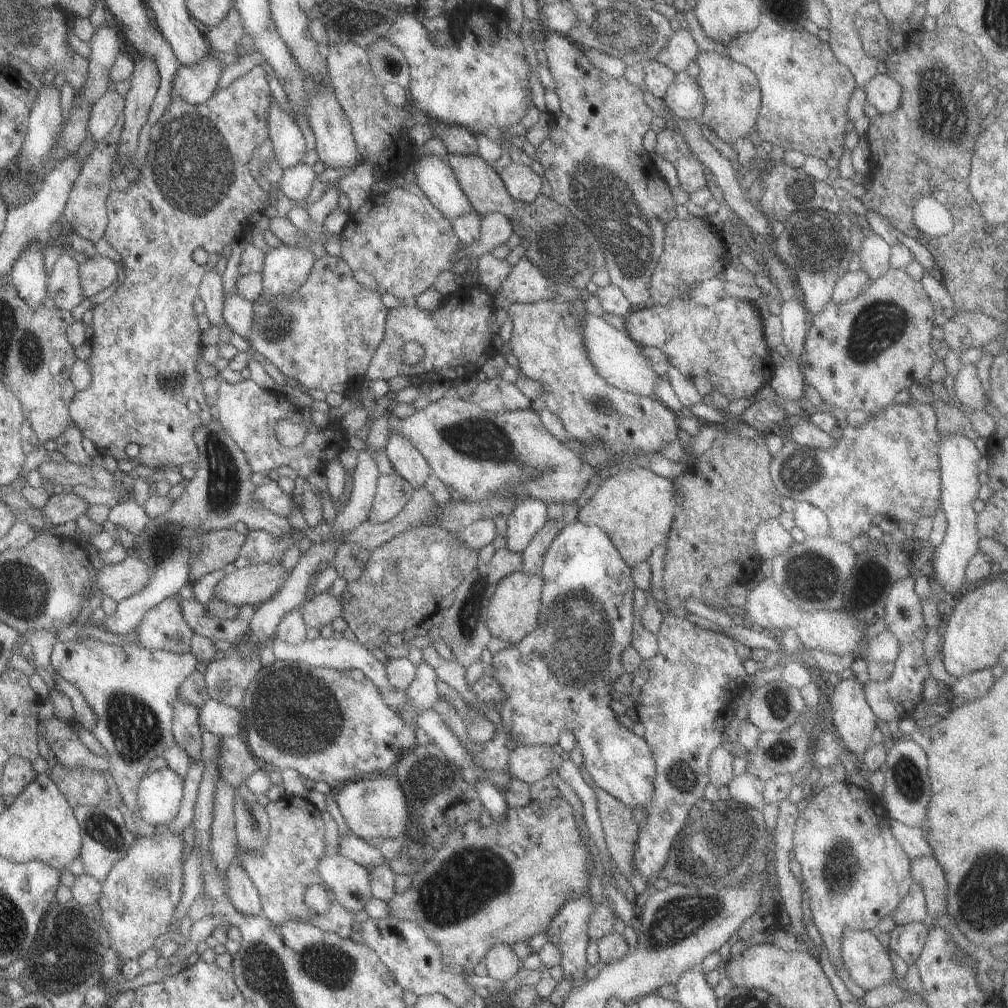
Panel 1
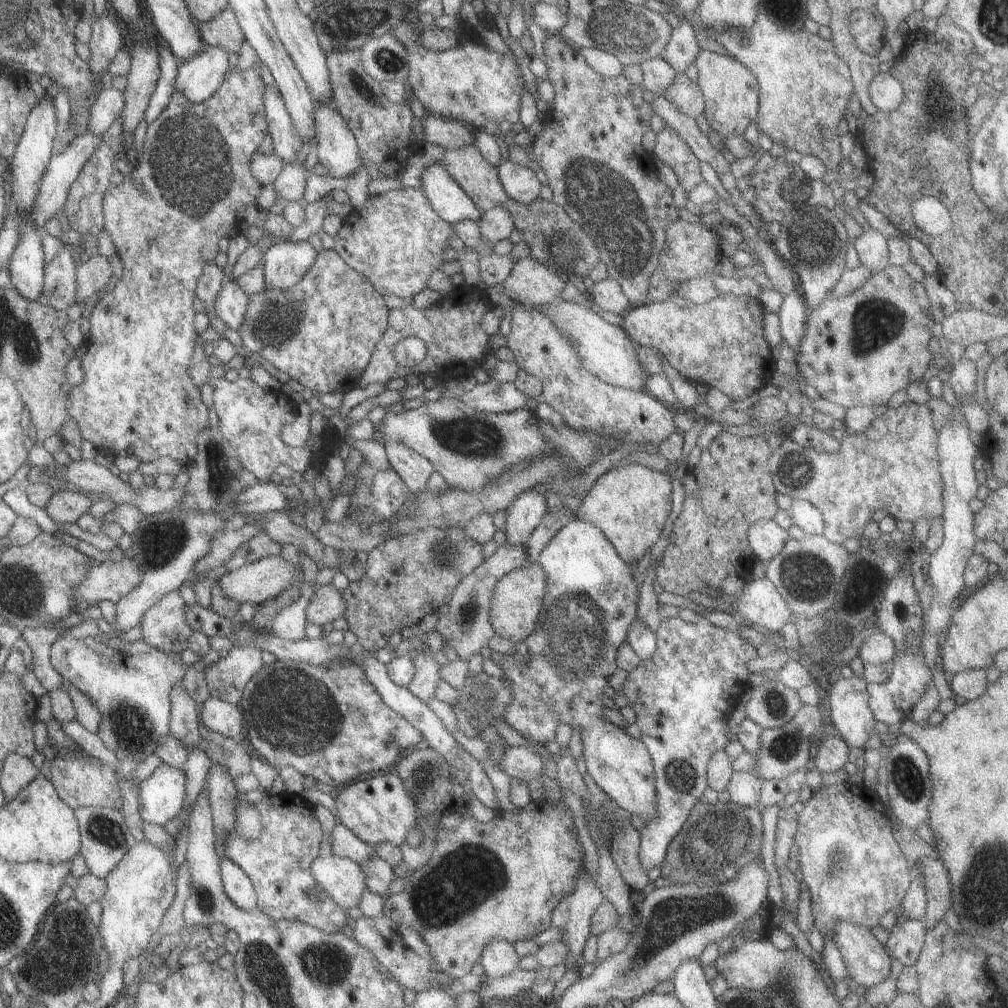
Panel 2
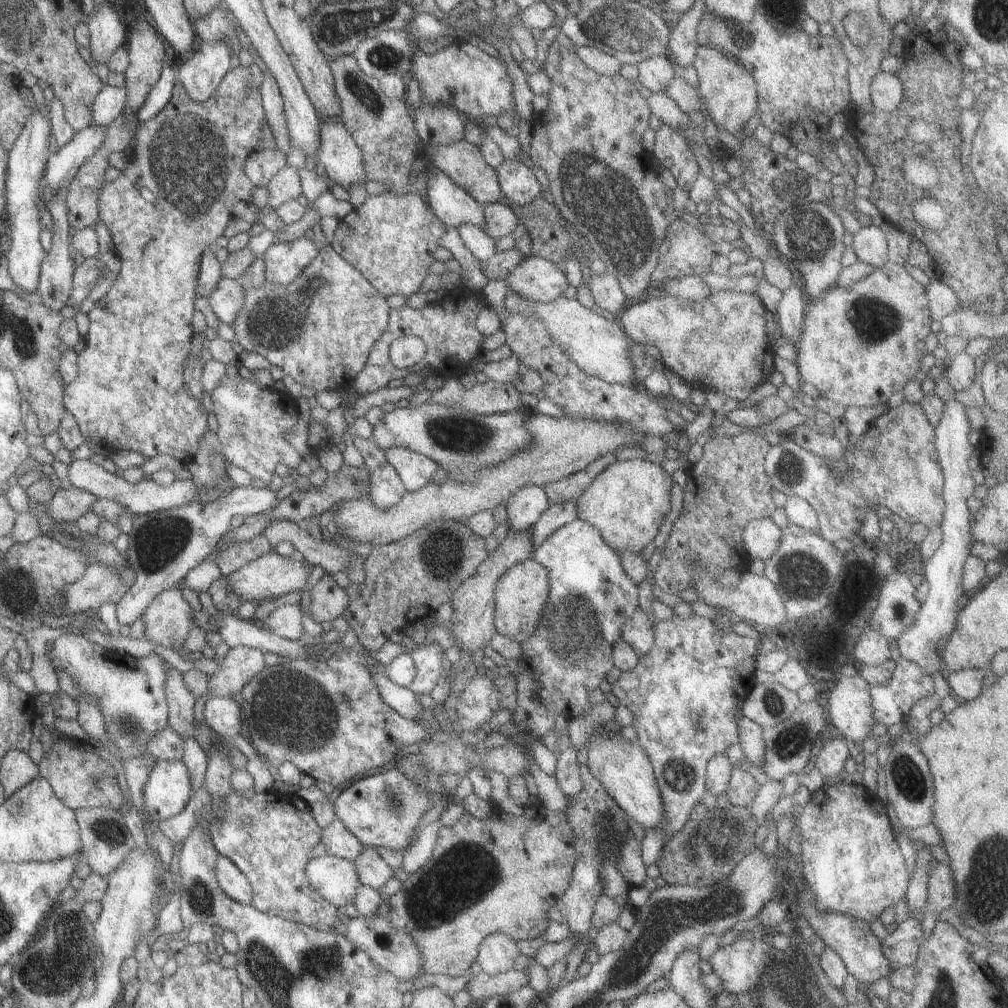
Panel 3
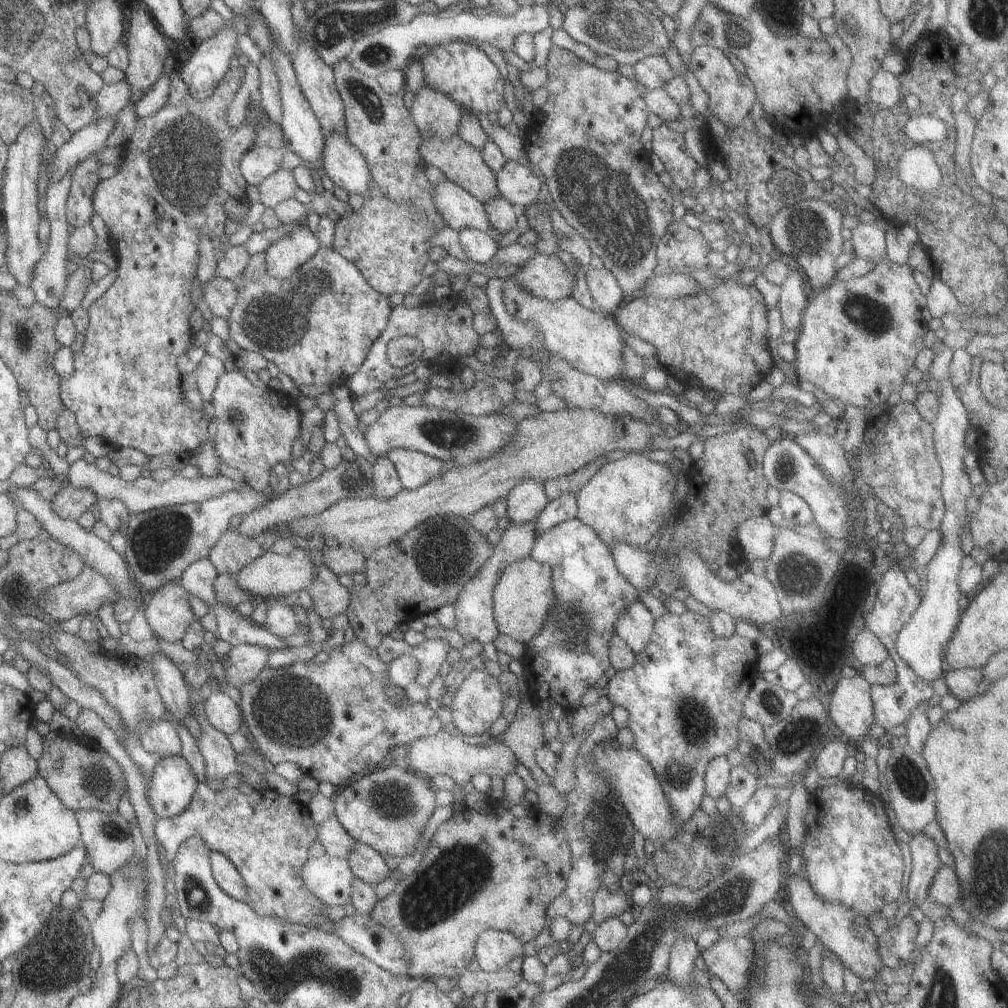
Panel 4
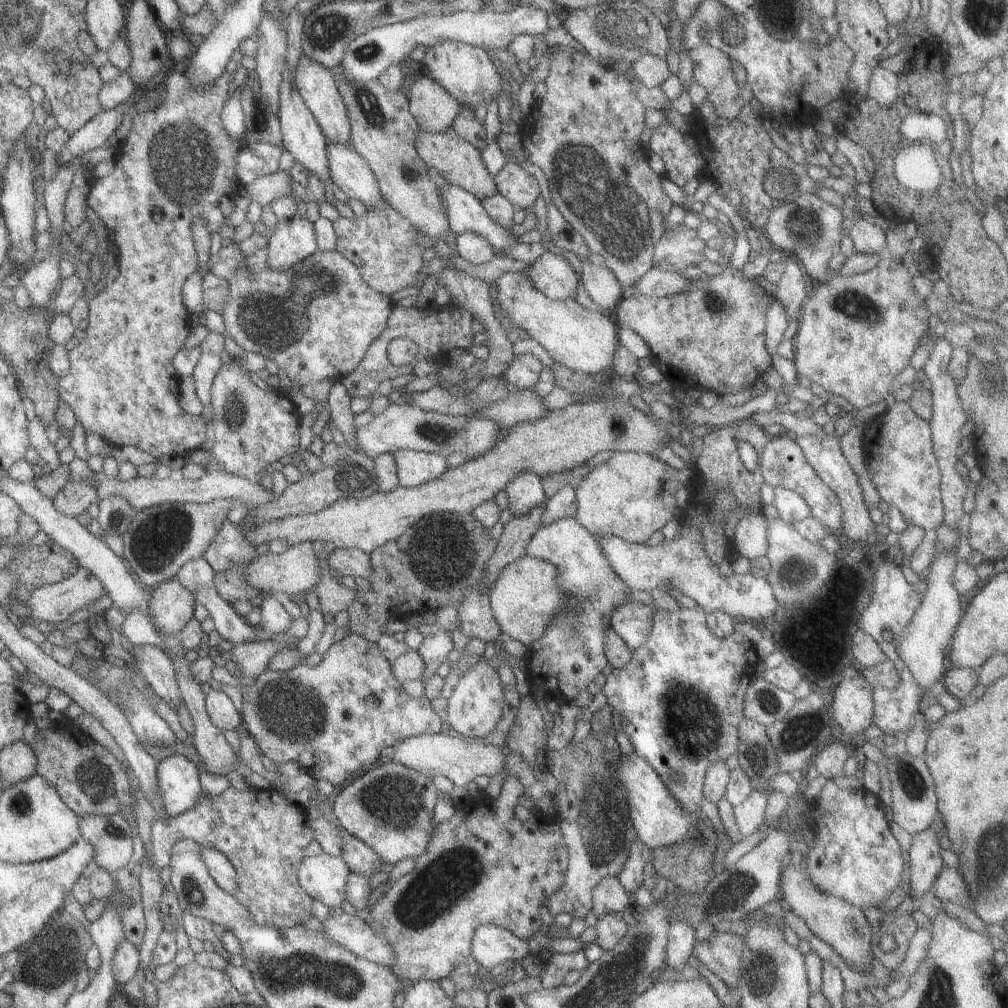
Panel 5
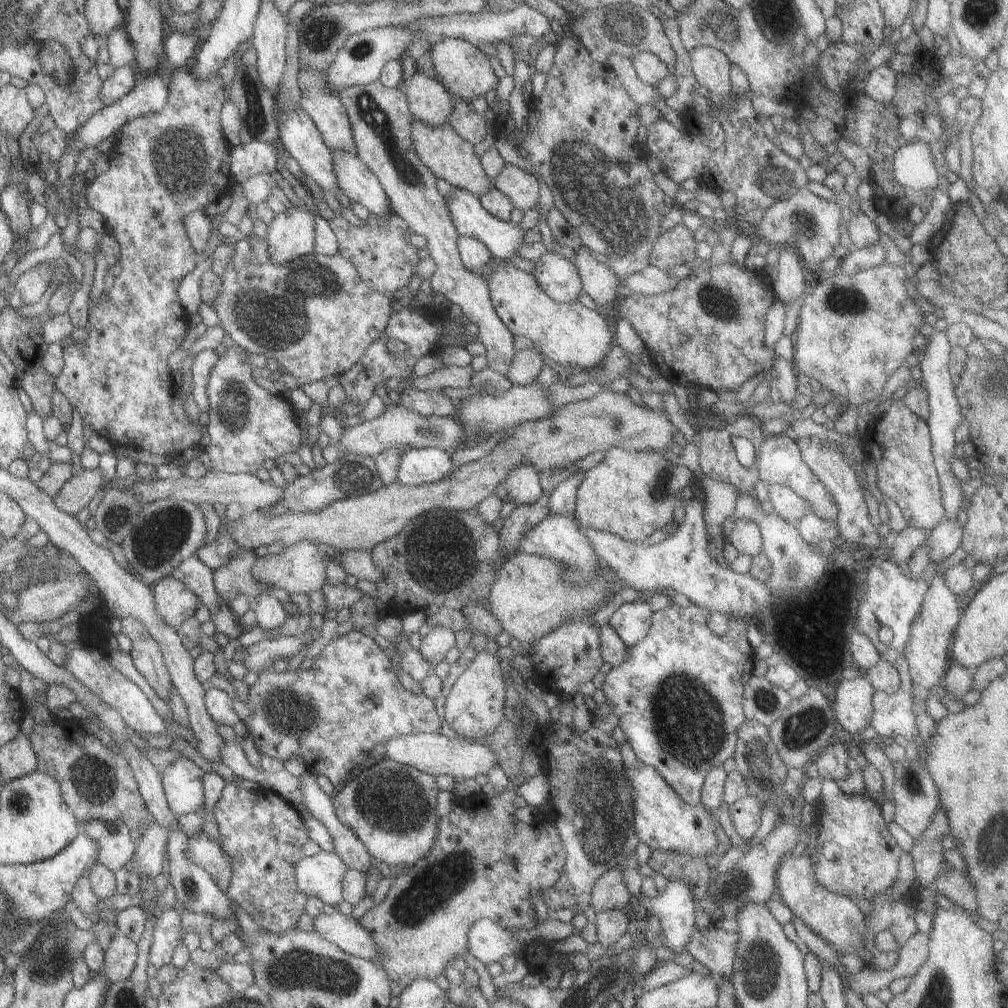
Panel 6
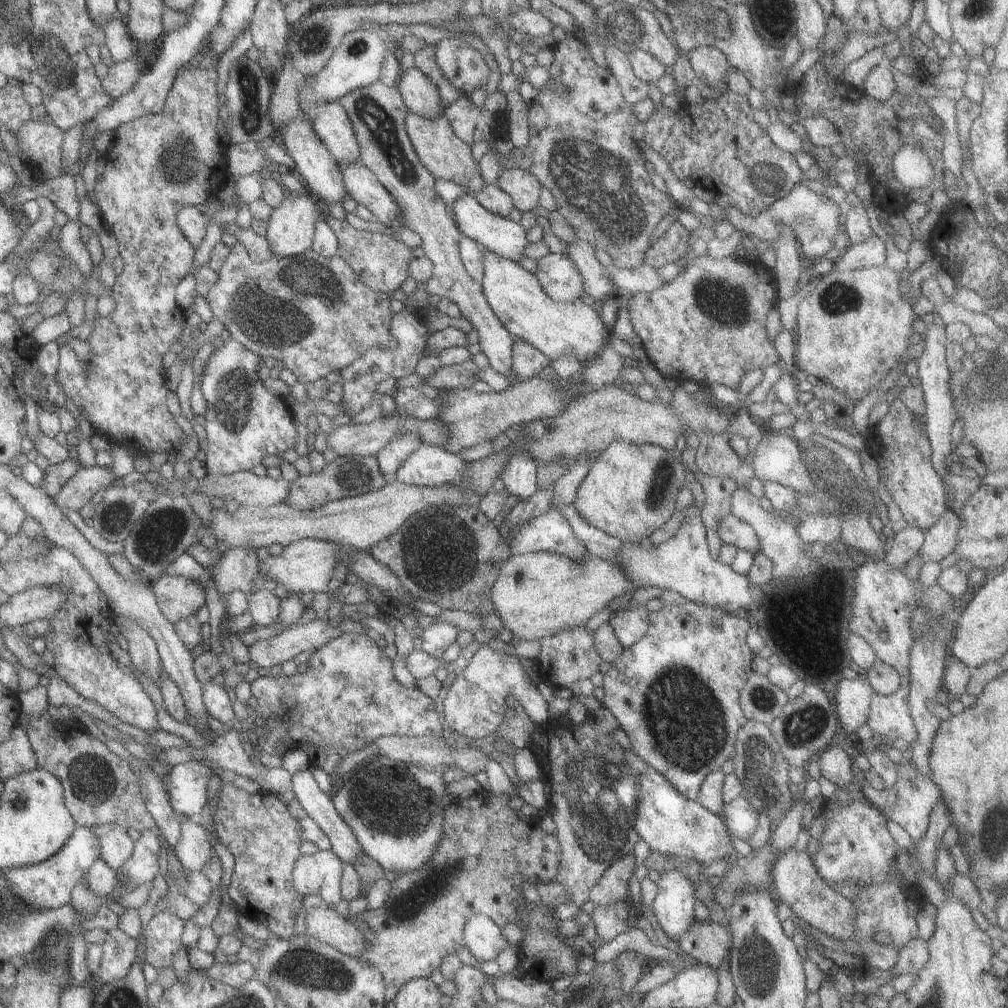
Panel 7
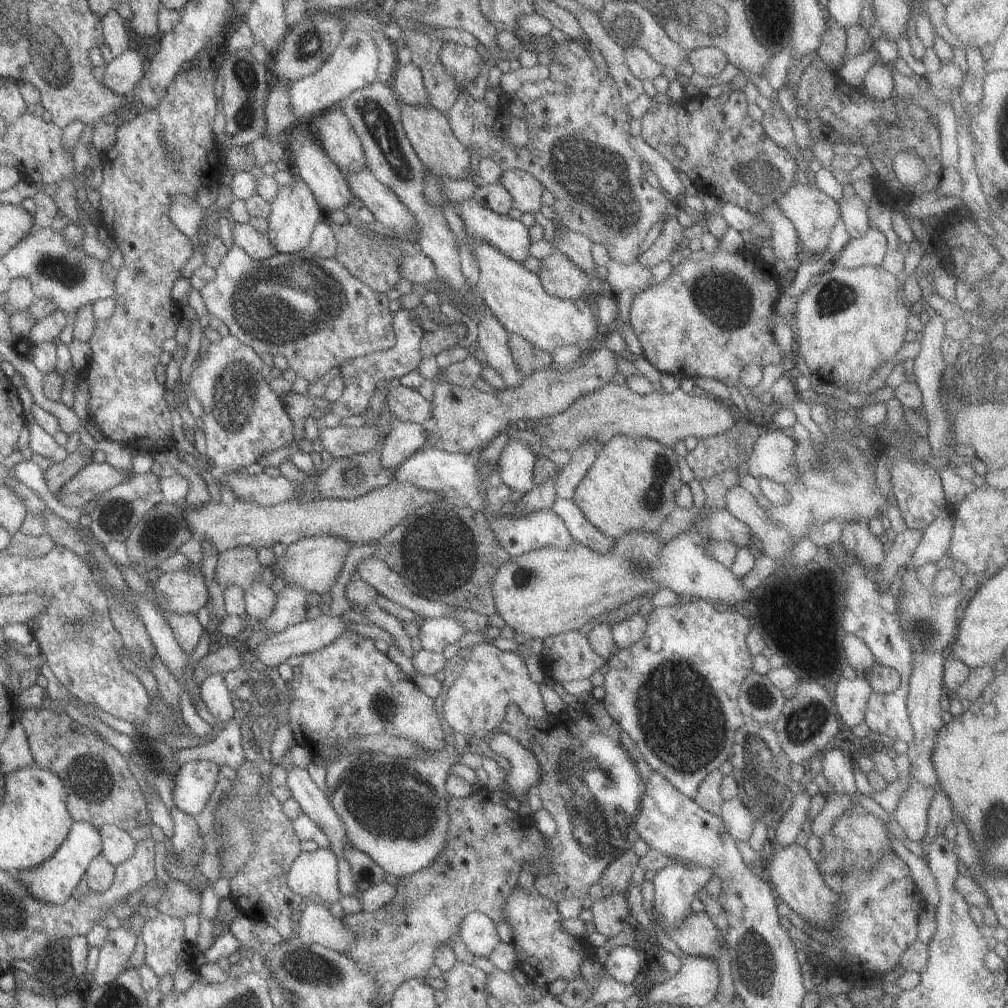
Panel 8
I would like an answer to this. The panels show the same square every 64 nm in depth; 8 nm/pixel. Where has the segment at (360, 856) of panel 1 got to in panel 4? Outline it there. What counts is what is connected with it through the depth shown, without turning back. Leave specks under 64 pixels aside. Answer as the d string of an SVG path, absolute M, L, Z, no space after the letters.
M335 816L317 825L317 839L326 853L342 858L346 858L352 852L356 842Z

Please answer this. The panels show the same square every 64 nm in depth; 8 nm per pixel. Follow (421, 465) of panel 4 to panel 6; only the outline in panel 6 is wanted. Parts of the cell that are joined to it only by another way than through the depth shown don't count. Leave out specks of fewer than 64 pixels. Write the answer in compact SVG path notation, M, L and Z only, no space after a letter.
M436 447L408 449L397 468L397 481L408 486L425 485L446 478L456 466L449 452Z

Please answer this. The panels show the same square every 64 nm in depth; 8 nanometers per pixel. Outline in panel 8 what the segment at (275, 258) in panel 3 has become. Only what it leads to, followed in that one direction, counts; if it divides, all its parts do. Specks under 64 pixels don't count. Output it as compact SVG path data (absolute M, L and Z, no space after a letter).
M292 169L296 184L290 187L280 186L278 194L271 202L271 211L267 216L268 232L266 236L278 253L297 253L307 248L312 231L316 225L326 220L326 213L312 194L310 187L297 176Z

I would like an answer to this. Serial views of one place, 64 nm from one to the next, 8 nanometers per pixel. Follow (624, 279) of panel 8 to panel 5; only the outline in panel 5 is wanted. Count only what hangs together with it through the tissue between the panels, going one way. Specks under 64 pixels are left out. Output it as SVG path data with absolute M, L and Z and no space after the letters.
M657 267L650 268L642 278L632 282L632 287L637 295L652 297L671 296L686 290L688 286L690 286L690 281L684 275L662 271Z

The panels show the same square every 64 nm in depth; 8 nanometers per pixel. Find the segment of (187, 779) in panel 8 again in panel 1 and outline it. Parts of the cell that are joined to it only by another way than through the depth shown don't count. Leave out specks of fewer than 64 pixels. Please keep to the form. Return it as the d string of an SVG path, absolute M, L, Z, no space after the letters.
M170 767L155 770L138 783L138 812L151 825L168 825L178 814L182 797L183 778Z

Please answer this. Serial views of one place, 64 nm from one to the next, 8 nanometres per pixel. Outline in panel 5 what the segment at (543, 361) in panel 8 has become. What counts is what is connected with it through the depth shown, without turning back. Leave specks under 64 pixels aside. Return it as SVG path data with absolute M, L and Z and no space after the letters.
M519 354L504 372L503 380L518 388L533 388L540 378L543 362L532 354Z

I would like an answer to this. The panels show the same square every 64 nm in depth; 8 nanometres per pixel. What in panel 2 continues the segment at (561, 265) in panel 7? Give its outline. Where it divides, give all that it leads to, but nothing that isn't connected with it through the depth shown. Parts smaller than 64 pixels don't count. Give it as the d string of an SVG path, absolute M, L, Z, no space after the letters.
M528 256L515 262L501 286L512 301L536 307L560 298L565 283L555 270Z

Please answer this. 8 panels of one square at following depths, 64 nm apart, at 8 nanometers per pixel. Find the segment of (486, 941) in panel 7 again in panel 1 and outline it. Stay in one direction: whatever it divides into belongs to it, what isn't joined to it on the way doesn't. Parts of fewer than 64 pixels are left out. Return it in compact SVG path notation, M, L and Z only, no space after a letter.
M504 943L494 945L482 962L486 965L487 974L502 983L523 968L522 959L518 958L510 945Z

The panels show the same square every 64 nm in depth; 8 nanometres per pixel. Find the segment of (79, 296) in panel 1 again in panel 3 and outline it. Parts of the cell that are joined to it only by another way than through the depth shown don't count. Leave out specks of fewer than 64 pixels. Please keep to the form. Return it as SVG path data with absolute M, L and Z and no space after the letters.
M67 186L62 187L55 194L55 198L46 206L52 215L52 247L46 252L44 260L41 264L41 273L39 283L37 284L35 293L40 296L42 303L49 306L52 310L59 311L67 305L72 288L73 274L78 262L78 258L71 248L71 231L72 228L67 219L66 212L66 193Z

